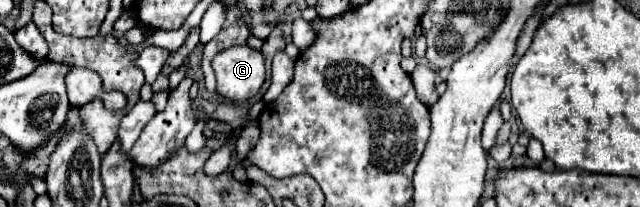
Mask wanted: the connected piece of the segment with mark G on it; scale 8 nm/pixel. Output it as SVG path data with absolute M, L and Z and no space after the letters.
M232 46L218 52L212 68L218 78L218 94L232 102L254 98L266 78L264 56L250 46Z

